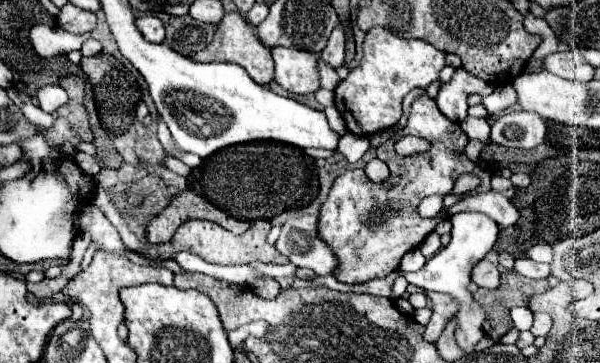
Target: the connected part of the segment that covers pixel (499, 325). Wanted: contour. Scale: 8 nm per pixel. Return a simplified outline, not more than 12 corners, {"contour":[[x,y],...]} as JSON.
{"contour":[[503,272],[495,290],[473,296],[487,312],[487,336],[499,338],[513,328],[509,310],[527,306],[547,280]]}

